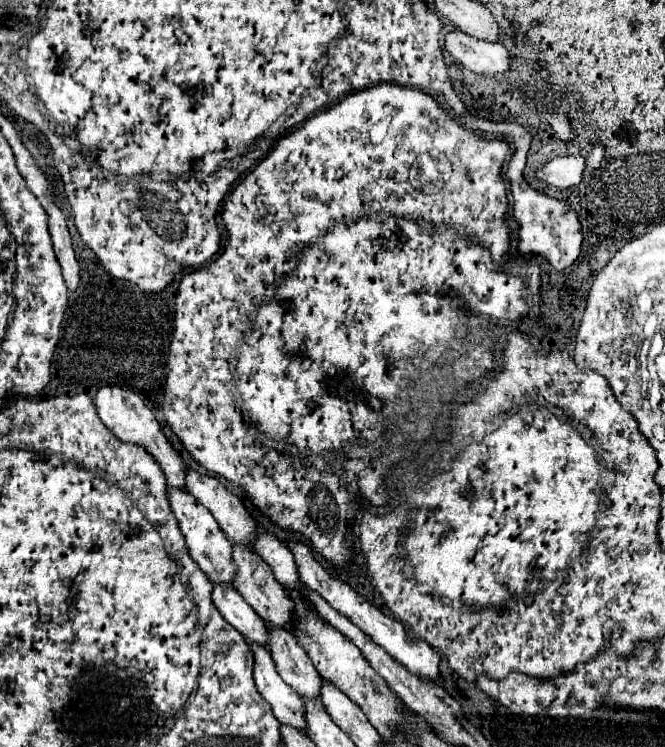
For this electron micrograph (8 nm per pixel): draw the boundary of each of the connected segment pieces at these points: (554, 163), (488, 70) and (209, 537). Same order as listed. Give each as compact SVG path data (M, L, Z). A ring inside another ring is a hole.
M560 156L550 160L542 170L538 170L538 178L548 182L554 188L572 188L582 182L584 174L584 158L582 156Z
M460 30L446 34L446 50L456 62L480 76L508 74L512 56L500 44L484 44L484 40L472 40Z
M170 488L170 504L172 504L172 510L174 510L178 522L180 522L182 534L186 536L192 560L200 566L200 570L206 574L206 578L212 584L230 586L234 580L234 574L236 574L236 564L232 562L232 544L228 544L228 538L224 536L224 532L216 524L214 516L202 504L198 504L192 494L188 494L184 490Z

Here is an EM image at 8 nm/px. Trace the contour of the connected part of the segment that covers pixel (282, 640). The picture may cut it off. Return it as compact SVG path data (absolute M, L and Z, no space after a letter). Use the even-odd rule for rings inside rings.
M268 624L268 630L272 632L270 654L276 662L278 674L284 678L284 682L290 688L294 688L304 700L320 698L322 676L316 672L312 660L304 652L304 648L296 642L296 638L290 632L276 630L270 624Z

